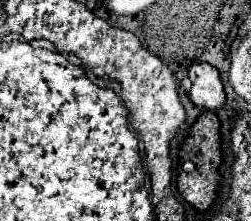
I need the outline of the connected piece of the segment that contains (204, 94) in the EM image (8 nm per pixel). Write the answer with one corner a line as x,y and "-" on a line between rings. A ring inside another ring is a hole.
193,63
189,67
189,79
193,87
189,91
189,99
203,111
217,111
225,103
223,83
219,71
209,63

